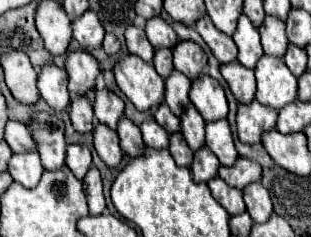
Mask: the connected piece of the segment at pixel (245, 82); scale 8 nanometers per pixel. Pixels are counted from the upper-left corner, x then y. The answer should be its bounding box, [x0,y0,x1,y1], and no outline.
[221,61,255,105]

